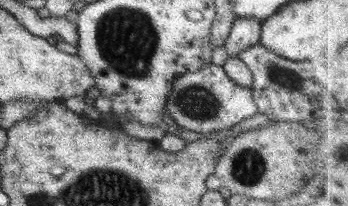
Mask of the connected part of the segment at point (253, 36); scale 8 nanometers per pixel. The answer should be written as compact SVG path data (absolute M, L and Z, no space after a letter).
M238 17L234 20L230 34L223 47L230 58L239 58L239 54L255 47L260 40L262 21L252 17Z

